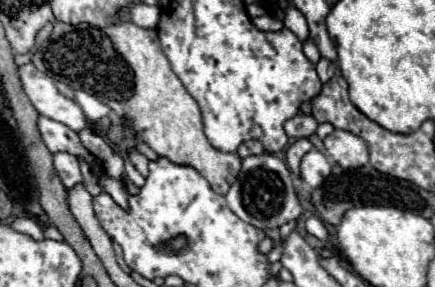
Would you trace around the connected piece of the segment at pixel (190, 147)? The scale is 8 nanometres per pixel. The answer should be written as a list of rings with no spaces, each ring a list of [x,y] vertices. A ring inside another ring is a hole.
[[[55,21],[51,37],[37,47],[37,53],[33,51],[33,65],[51,79],[83,89],[107,103],[115,115],[131,123],[135,135],[157,151],[159,157],[197,169],[215,193],[225,195],[237,179],[241,157],[223,153],[207,141],[199,105],[171,71],[155,29],[143,29],[135,23],[97,29],[87,23],[65,25]]]

